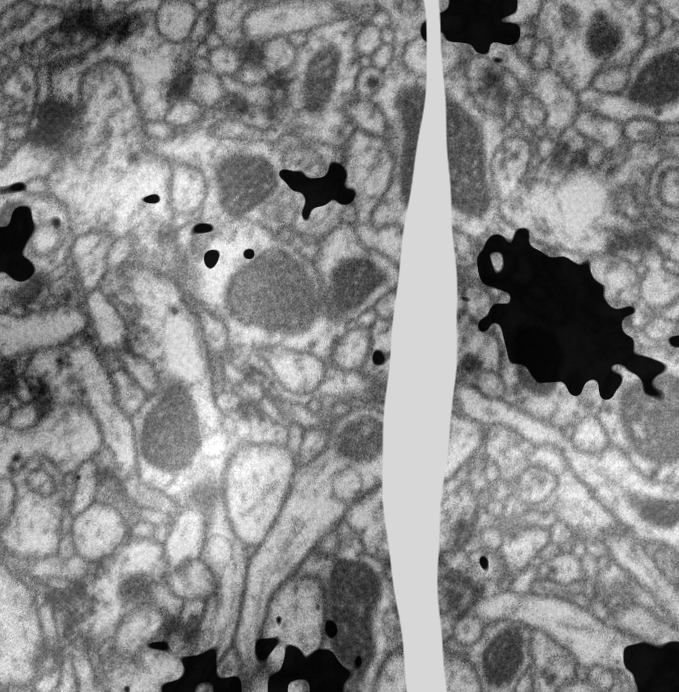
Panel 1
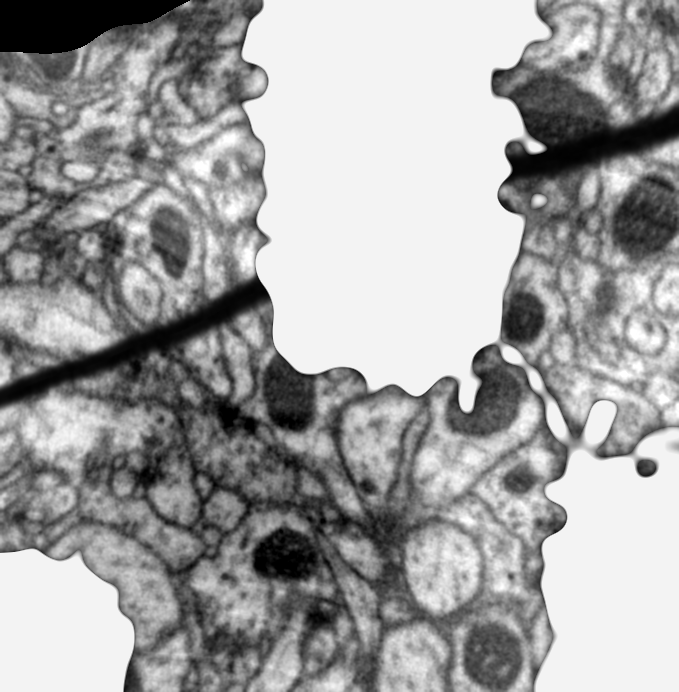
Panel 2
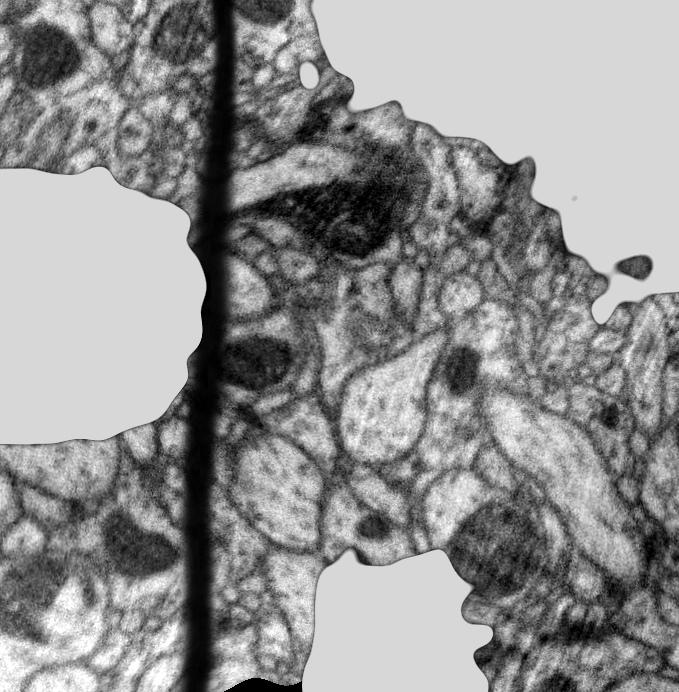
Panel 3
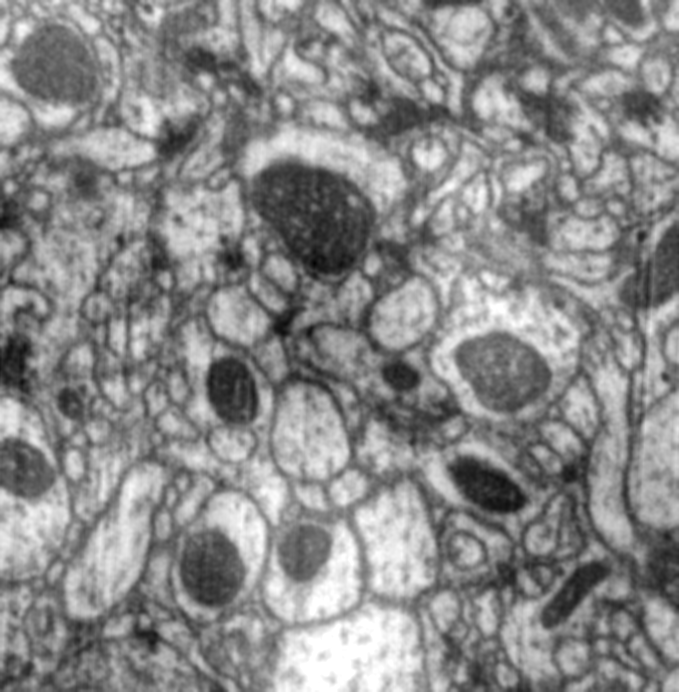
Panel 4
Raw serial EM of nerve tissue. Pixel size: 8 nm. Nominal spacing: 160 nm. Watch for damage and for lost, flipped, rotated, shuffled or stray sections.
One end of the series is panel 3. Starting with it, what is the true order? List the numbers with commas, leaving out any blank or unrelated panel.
3, 4, 2, 1

